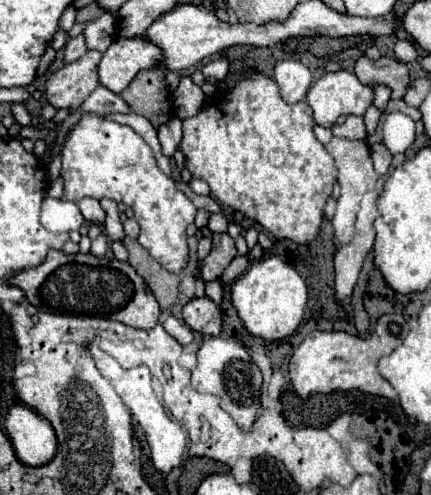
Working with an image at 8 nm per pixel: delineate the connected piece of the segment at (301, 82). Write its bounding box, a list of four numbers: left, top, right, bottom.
[274,60,312,104]

